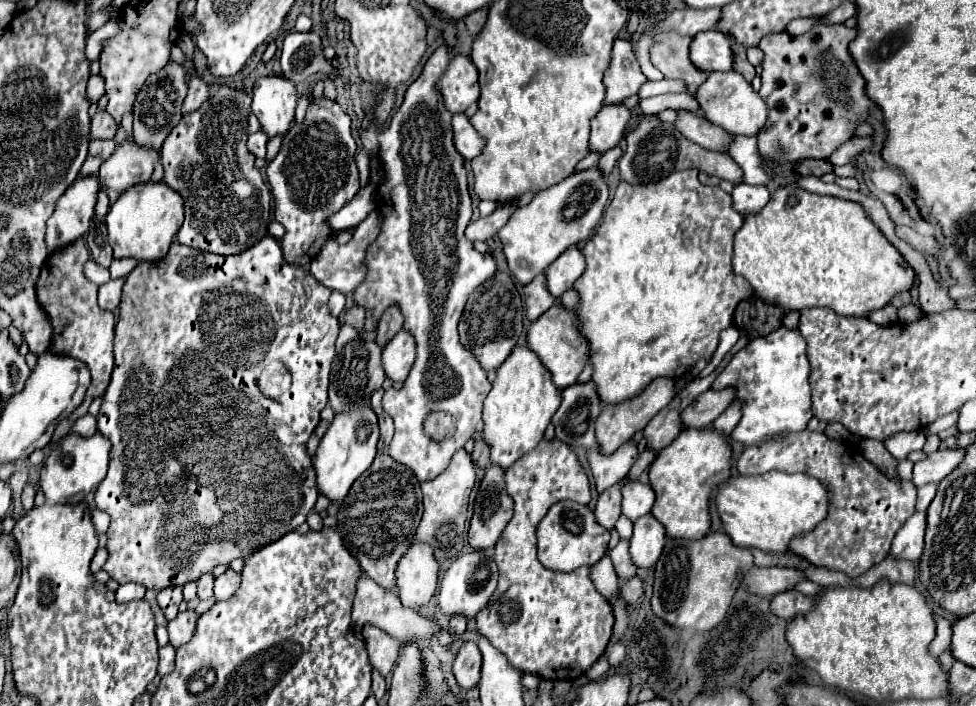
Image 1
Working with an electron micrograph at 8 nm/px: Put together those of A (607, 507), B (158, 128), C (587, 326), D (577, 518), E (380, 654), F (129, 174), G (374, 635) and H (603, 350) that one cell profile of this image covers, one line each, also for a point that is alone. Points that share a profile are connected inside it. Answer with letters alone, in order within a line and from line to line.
A
B
C H
D
E G
F

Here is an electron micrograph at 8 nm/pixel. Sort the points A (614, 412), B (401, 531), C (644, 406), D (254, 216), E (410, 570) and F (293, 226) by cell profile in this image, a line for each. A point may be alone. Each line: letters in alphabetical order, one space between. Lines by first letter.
A C
B
D
E
F

